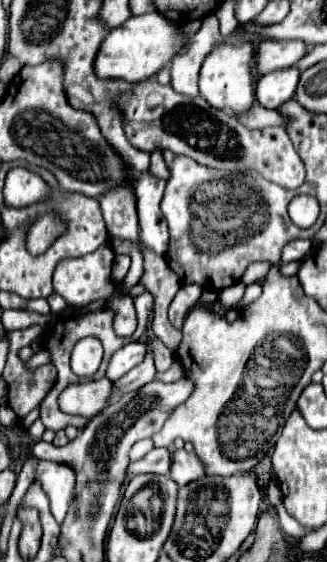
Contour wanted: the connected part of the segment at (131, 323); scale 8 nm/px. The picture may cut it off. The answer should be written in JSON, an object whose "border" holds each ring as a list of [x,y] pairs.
{"border":[[[128,295],[115,296],[107,308],[115,313],[113,322],[115,333],[120,337],[130,337],[137,327],[133,298]]]}

